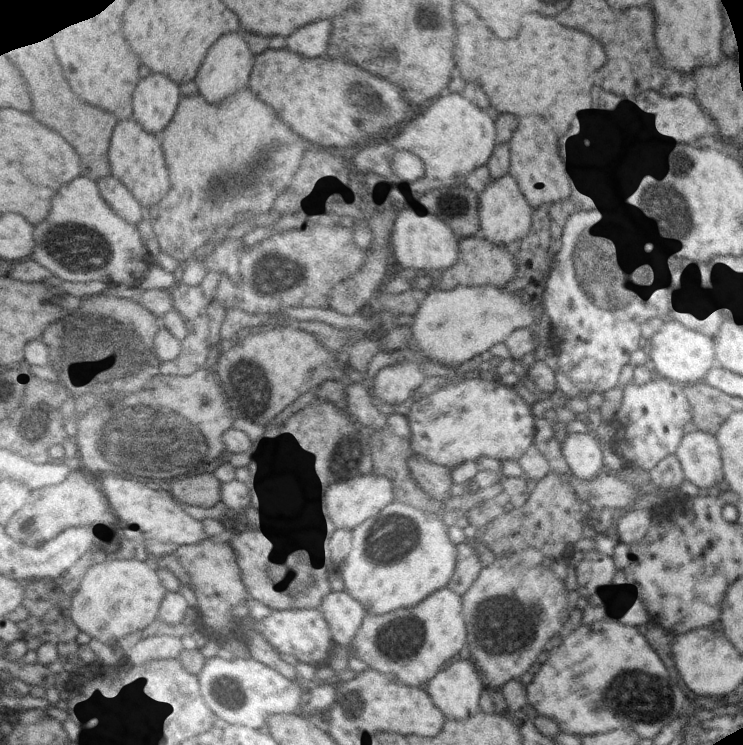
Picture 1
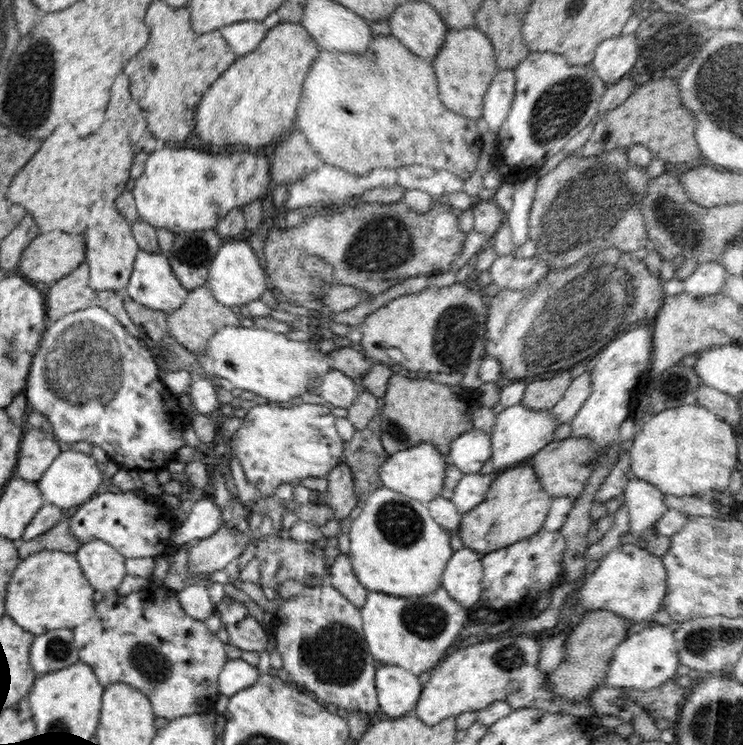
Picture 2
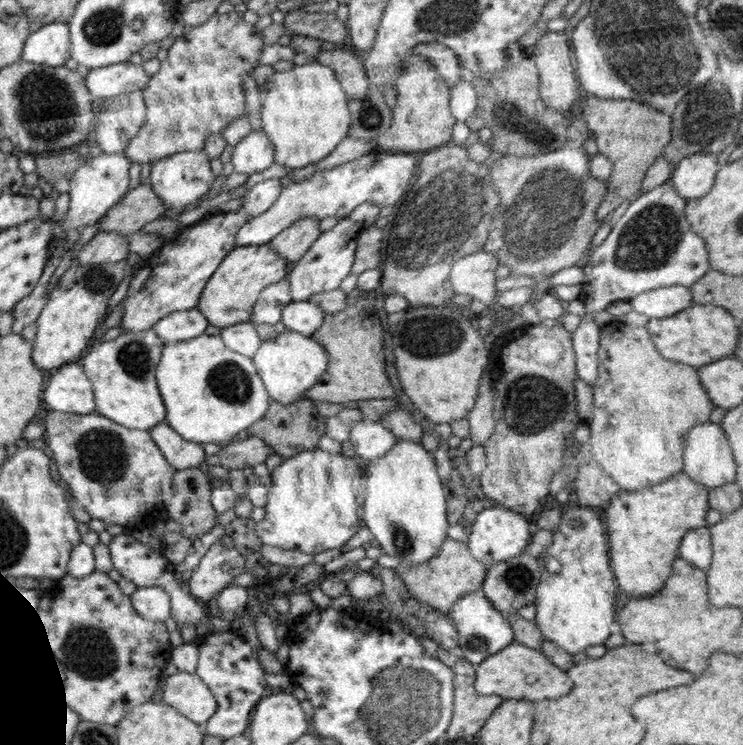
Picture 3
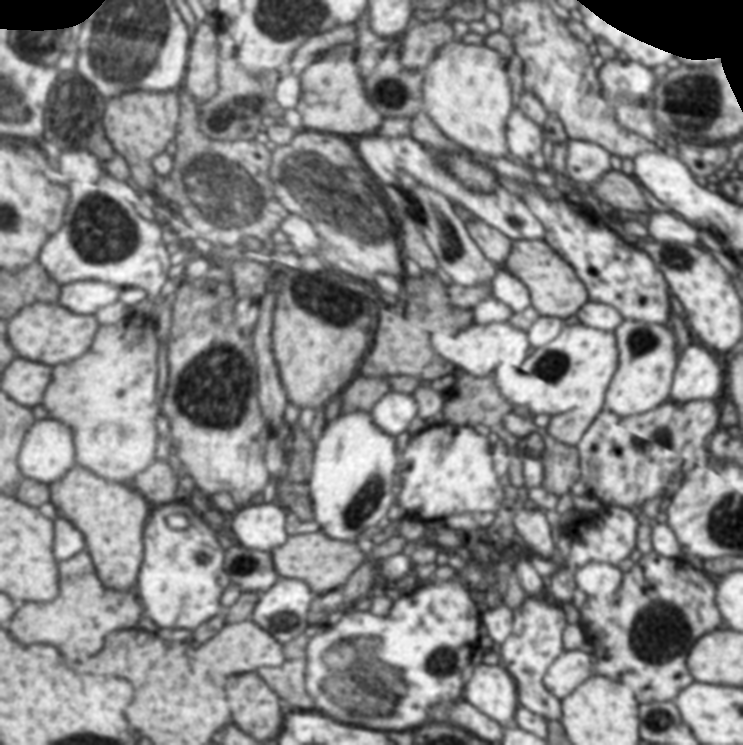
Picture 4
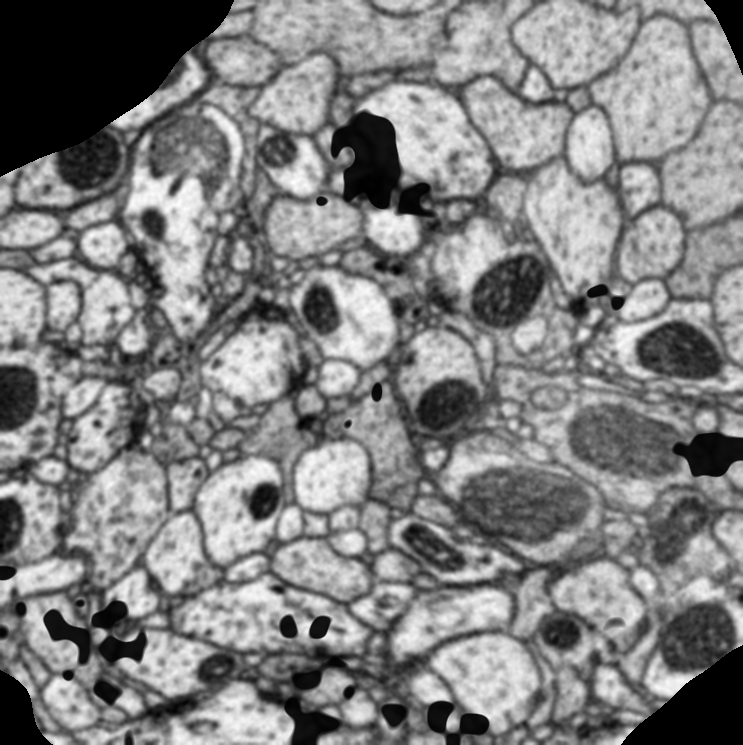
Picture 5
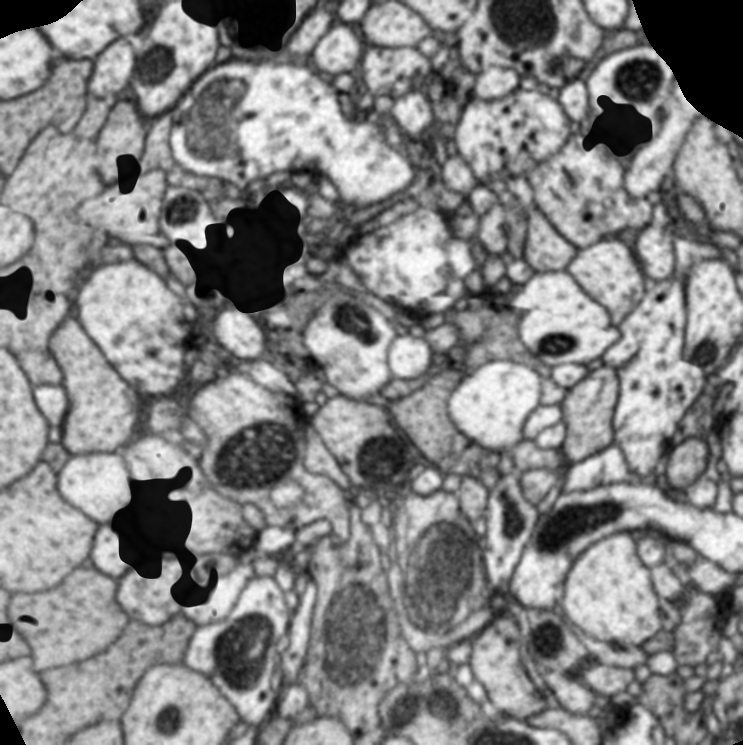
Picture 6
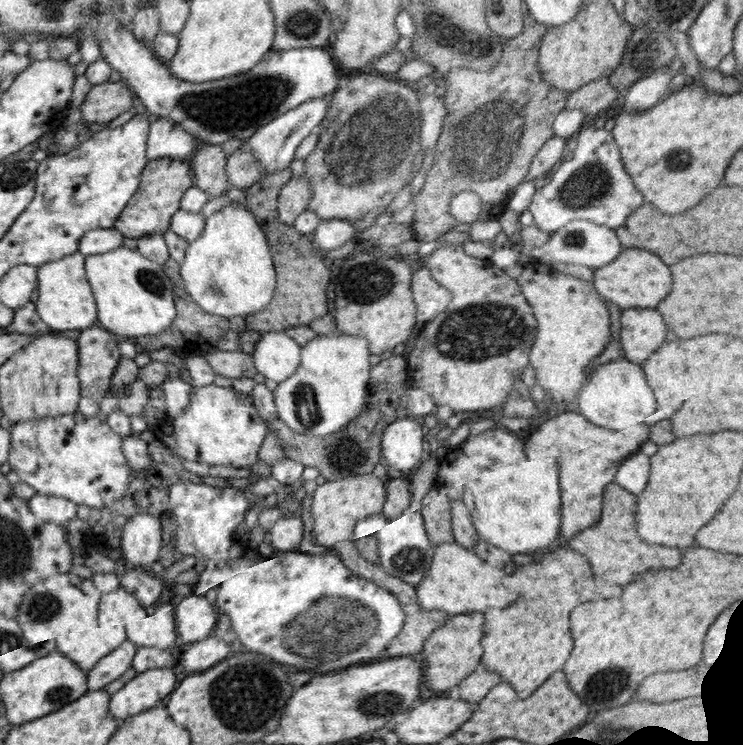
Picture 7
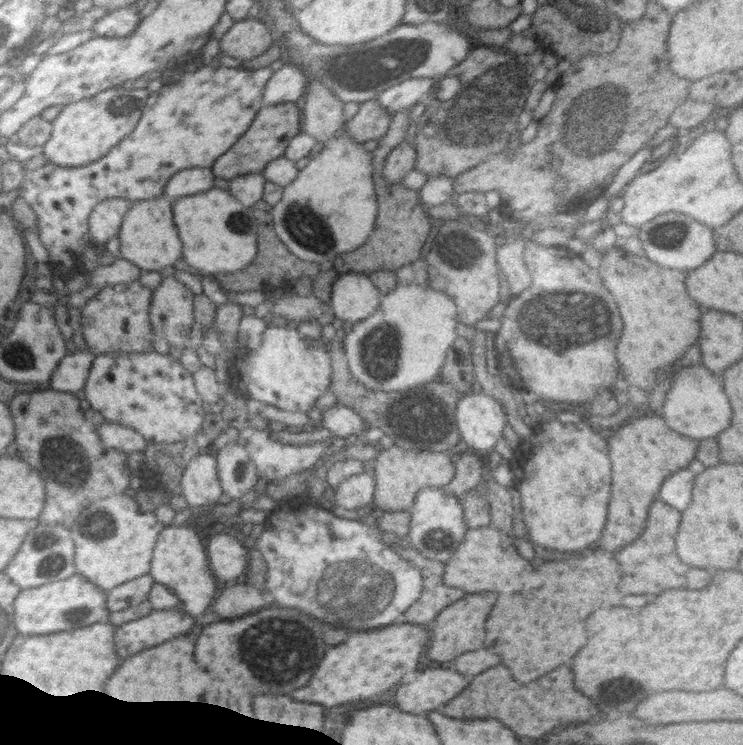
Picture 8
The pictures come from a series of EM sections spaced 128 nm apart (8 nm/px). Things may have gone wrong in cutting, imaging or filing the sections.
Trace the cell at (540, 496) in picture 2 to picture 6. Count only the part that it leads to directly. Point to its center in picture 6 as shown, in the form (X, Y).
(588, 403)

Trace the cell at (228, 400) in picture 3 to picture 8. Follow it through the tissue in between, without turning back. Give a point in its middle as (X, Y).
(218, 235)

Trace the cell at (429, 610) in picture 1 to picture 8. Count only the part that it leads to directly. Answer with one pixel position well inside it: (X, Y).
(149, 239)

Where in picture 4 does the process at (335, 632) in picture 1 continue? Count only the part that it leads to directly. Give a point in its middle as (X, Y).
(604, 317)

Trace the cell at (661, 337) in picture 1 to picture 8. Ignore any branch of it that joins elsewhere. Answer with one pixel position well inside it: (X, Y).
(229, 560)

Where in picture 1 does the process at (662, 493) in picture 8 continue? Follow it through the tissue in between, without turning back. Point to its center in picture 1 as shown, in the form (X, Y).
(309, 40)

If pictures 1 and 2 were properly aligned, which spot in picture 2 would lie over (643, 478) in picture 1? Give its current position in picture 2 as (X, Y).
(163, 561)

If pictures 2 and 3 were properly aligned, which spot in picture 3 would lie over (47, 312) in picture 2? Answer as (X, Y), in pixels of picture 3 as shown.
(451, 739)

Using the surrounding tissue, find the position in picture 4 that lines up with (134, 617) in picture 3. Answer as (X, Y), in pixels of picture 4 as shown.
(615, 596)

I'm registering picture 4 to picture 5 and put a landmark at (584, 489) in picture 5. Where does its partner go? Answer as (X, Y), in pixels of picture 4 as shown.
(282, 174)

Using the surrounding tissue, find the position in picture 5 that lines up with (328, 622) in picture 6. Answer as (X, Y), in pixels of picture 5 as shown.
(622, 415)

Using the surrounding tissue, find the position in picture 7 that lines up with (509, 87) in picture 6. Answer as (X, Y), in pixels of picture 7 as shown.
(49, 497)

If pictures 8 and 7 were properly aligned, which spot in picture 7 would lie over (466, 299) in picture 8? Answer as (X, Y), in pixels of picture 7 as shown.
(380, 333)

